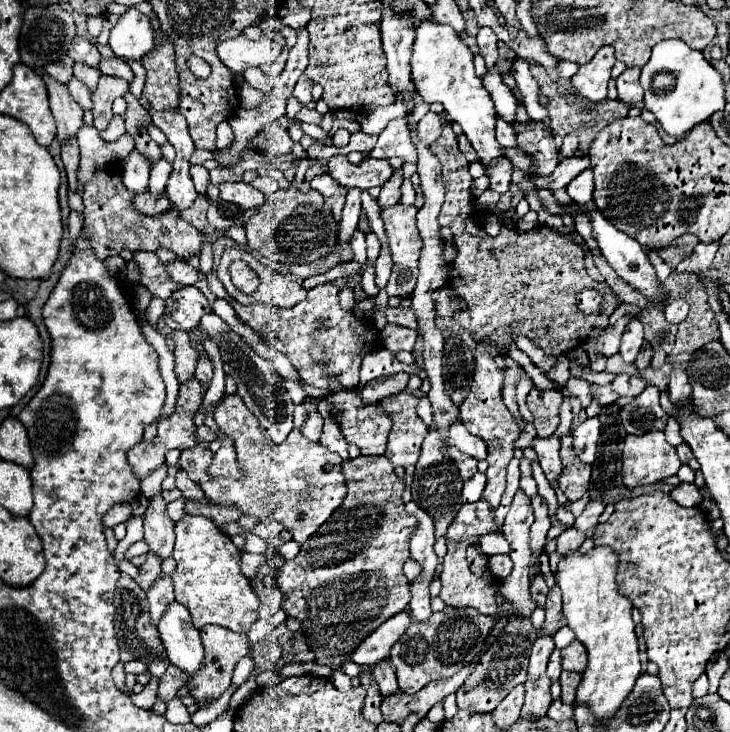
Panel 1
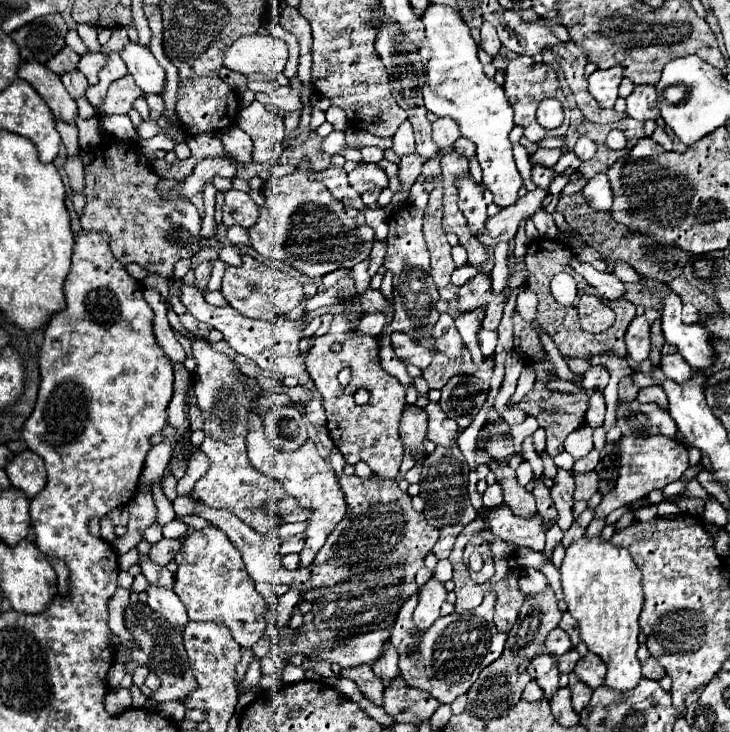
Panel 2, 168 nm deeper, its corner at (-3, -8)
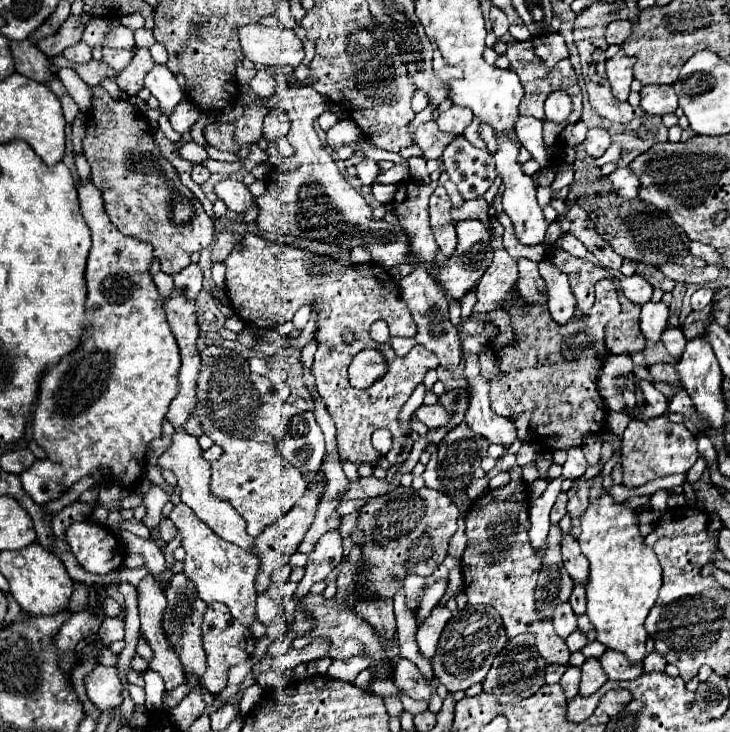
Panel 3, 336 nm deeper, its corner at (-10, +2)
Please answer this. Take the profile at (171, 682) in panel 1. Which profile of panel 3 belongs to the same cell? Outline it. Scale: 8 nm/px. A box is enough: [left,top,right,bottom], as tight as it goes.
[161,573,207,679]

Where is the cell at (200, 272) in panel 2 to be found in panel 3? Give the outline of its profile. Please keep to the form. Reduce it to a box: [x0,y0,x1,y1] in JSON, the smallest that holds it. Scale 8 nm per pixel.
[211,231,239,263]

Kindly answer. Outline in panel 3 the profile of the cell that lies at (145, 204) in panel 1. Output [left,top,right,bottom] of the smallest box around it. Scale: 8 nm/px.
[235,107,267,153]

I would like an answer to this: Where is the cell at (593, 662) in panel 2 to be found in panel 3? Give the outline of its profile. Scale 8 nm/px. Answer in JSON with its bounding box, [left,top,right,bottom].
[599,649,643,681]

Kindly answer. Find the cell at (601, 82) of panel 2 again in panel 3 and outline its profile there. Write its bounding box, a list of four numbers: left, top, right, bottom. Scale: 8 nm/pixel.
[607,53,635,101]

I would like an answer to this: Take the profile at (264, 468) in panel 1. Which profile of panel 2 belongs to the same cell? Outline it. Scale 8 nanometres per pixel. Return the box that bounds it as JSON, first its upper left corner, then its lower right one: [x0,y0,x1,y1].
[246,415,346,567]

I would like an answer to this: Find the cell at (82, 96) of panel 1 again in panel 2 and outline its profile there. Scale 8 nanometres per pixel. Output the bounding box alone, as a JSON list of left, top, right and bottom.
[62,71,88,99]

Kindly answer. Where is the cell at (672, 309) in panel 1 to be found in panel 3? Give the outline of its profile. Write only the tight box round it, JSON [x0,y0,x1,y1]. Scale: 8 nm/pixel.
[691,287,713,309]

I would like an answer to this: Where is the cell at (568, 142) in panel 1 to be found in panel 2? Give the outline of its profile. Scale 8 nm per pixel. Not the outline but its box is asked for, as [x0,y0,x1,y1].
[574,137,596,161]

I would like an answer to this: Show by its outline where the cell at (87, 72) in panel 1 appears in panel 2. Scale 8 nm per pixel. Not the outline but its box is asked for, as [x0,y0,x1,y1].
[78,51,108,85]

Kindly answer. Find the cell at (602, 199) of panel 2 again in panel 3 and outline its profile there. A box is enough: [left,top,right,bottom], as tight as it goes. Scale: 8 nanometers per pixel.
[607,167,639,199]

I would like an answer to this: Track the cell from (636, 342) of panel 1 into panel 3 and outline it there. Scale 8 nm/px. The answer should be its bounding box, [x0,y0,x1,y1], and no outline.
[641,303,669,341]

